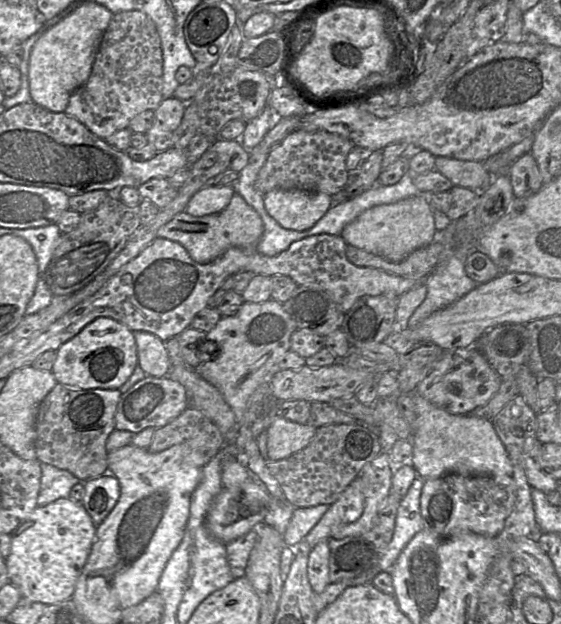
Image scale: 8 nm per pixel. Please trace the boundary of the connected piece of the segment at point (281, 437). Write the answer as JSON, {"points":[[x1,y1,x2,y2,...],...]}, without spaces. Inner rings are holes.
{"points":[[277,416,265,431,267,436,266,462,285,459,307,447,317,429]]}

